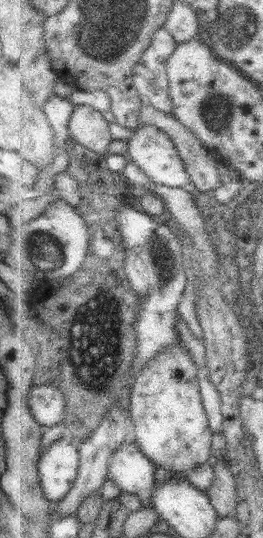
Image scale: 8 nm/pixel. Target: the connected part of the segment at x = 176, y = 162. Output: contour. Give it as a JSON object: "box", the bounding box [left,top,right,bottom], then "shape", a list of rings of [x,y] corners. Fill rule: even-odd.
{"box":[126,125,192,187],"shape":[[[144,125],[135,130],[133,138],[128,141],[129,149],[126,155],[135,165],[139,165],[156,183],[170,187],[192,187],[189,172],[182,154],[178,150],[174,139],[159,126]]]}

